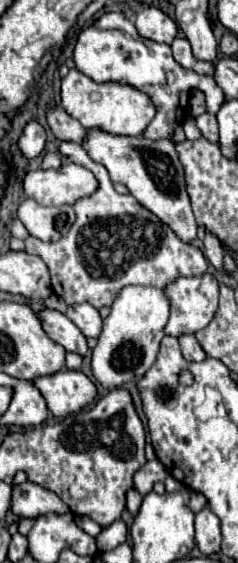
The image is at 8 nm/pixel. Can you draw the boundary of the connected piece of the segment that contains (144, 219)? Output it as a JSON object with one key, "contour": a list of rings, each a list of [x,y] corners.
{"contour":[[[63,140],[59,152],[67,162],[93,170],[99,180],[99,190],[85,200],[77,200],[77,222],[71,226],[67,236],[63,236],[59,242],[41,242],[27,236],[25,252],[43,258],[51,272],[53,292],[61,296],[67,306],[89,302],[99,310],[103,306],[111,306],[123,286],[139,284],[165,288],[179,276],[201,276],[207,272],[209,262],[201,248],[183,242],[131,194],[117,194],[105,168],[101,164],[93,164],[77,142]]]}

